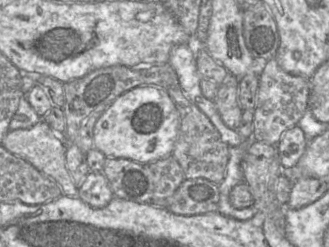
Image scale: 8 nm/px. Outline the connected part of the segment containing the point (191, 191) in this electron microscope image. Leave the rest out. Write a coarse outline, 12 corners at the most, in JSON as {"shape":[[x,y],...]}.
{"shape":[[184,179],[167,209],[178,215],[217,212],[219,189]]}

